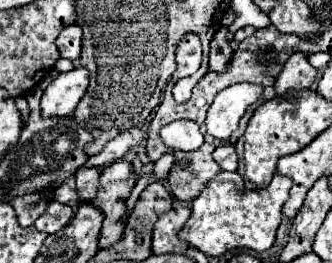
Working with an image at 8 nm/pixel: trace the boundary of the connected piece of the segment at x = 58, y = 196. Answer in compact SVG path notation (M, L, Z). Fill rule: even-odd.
M73 176L67 182L63 182L61 188L55 190L55 200L65 202L65 204L71 204L71 206L75 206L75 202L77 202L75 196L77 194L75 194L75 178Z

